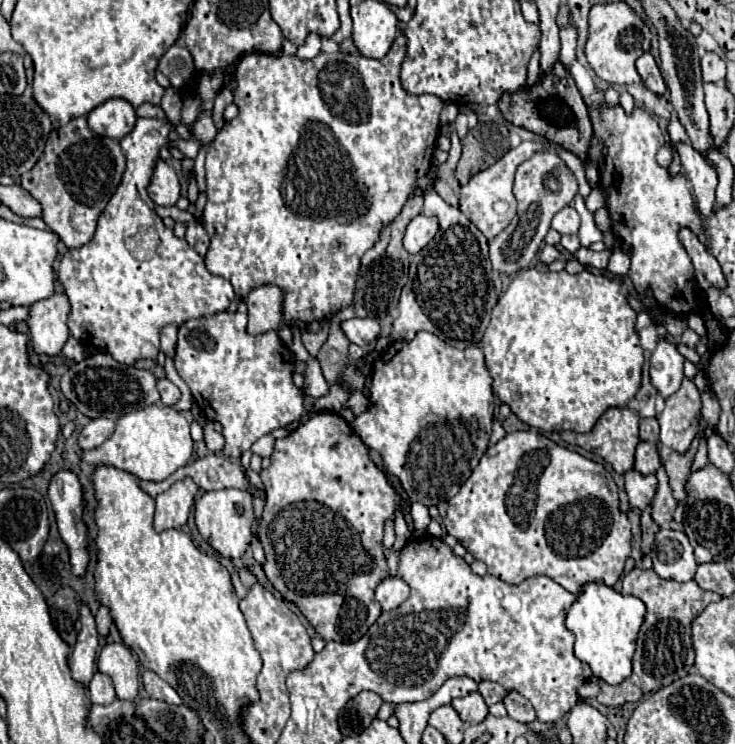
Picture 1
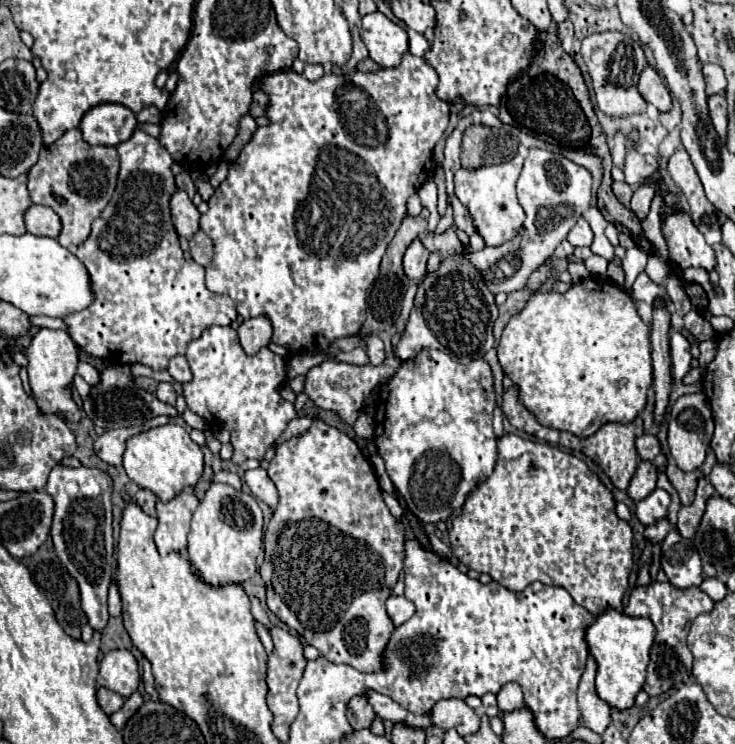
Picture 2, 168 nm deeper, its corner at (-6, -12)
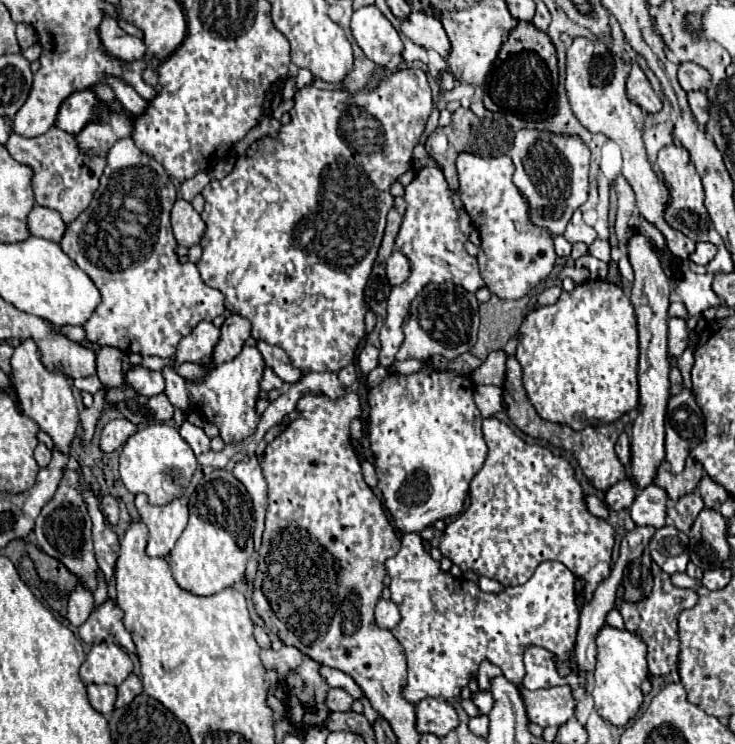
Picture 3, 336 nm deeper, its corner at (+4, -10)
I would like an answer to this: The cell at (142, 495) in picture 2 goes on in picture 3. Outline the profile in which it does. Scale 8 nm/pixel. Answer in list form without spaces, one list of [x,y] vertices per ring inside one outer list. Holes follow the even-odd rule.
[[[103,496],[101,506],[103,506],[103,514],[105,514],[107,522],[111,526],[115,526],[119,522],[119,498],[115,498],[115,496]]]

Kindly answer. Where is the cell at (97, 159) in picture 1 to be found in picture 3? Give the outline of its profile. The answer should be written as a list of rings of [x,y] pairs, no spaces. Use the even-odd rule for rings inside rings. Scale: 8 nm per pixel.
[[[53,126],[39,138],[21,138],[17,134],[11,134],[7,150],[17,162],[33,170],[35,202],[39,206],[57,210],[65,224],[71,224],[91,204],[93,194],[99,188],[99,178],[107,164],[105,156],[91,156],[81,152],[75,136],[63,132],[57,126]]]

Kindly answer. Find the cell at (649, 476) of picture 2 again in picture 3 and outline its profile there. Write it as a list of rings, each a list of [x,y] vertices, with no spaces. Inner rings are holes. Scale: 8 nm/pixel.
[[[625,478],[621,482],[617,482],[615,486],[611,486],[607,492],[605,492],[605,502],[609,508],[613,510],[623,510],[623,508],[629,508],[635,500],[635,484],[631,478]]]

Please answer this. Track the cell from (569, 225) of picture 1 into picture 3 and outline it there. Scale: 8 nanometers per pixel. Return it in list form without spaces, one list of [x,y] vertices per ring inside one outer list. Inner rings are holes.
[[[577,210],[577,212],[573,214],[573,218],[569,220],[567,230],[565,230],[565,234],[563,234],[563,236],[565,236],[571,244],[575,244],[575,242],[591,244],[591,242],[597,238],[597,232],[581,220],[581,212]]]

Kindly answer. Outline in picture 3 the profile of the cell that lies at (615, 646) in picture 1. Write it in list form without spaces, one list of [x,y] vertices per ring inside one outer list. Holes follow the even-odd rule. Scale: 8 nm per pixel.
[[[605,624],[597,634],[597,668],[595,668],[595,686],[593,700],[595,710],[603,720],[609,720],[615,726],[625,726],[633,718],[643,702],[641,682],[647,678],[647,646],[639,634],[629,630],[619,630]]]

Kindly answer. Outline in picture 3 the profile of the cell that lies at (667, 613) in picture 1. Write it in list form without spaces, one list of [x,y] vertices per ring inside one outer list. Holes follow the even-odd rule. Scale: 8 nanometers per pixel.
[[[665,572],[655,576],[653,590],[645,600],[641,600],[641,602],[623,602],[621,604],[619,612],[625,620],[625,628],[631,630],[631,632],[637,632],[649,648],[649,652],[647,652],[649,678],[667,676],[677,668],[677,646],[671,644],[677,638],[677,616],[681,614],[681,610],[693,608],[695,604],[697,604],[697,592],[673,586],[671,576],[665,574]]]

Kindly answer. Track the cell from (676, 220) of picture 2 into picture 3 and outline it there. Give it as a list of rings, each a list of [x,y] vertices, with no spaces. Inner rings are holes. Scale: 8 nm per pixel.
[[[575,38],[567,50],[567,80],[565,80],[567,96],[569,96],[573,114],[589,132],[605,134],[619,144],[621,154],[623,154],[623,176],[635,192],[635,206],[637,206],[639,214],[649,224],[653,224],[657,230],[661,230],[671,254],[675,258],[685,260],[695,252],[695,242],[691,238],[687,238],[685,234],[681,234],[679,230],[671,228],[669,222],[665,220],[665,210],[671,204],[671,194],[669,194],[665,182],[661,182],[661,178],[657,178],[657,174],[653,172],[653,168],[645,156],[645,148],[643,148],[643,140],[641,140],[643,112],[625,94],[627,74],[623,70],[623,66],[625,66],[623,58],[617,56],[615,52],[611,52],[607,44],[603,44],[599,40],[589,40],[589,38]]]

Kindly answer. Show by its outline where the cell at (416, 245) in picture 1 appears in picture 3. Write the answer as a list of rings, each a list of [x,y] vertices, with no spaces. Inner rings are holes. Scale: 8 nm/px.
[[[395,250],[389,258],[387,258],[387,278],[391,282],[391,286],[397,286],[401,282],[407,280],[407,276],[411,274],[411,264],[409,258],[405,254],[401,254],[399,250]]]

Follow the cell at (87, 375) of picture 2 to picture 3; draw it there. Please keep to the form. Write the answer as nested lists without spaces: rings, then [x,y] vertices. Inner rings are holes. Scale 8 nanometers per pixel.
[[[91,374],[91,376],[83,376],[83,378],[73,378],[73,386],[79,390],[85,390],[89,394],[95,394],[101,388],[101,382],[95,374]]]

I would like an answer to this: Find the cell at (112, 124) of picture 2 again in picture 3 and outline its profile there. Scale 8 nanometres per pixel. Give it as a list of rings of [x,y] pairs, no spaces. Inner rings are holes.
[[[91,90],[71,94],[59,108],[57,126],[69,134],[79,134],[89,122],[99,118],[99,104],[101,100]]]

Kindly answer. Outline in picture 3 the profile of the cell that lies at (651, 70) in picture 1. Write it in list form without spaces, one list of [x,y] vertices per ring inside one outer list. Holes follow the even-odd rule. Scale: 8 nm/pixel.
[[[637,62],[631,64],[631,72],[627,78],[627,94],[629,94],[631,102],[637,102],[647,112],[659,112],[661,110],[661,100],[653,92],[651,82],[647,80],[647,76],[643,74],[643,70],[639,68]]]

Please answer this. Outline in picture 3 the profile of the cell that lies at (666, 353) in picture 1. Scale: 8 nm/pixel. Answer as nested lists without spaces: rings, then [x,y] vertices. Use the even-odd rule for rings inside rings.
[[[669,318],[669,354],[681,356],[687,348],[687,324],[681,318]]]

